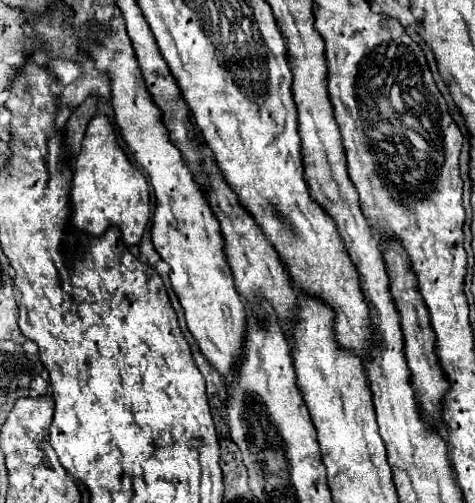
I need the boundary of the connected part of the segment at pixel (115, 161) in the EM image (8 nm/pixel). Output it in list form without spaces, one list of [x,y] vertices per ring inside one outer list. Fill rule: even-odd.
[[[94,115],[86,127],[82,151],[74,161],[74,179],[70,191],[72,227],[90,235],[102,235],[108,227],[118,225],[128,247],[138,245],[150,219],[150,187],[142,171],[138,171],[118,145],[118,135],[110,117]]]

